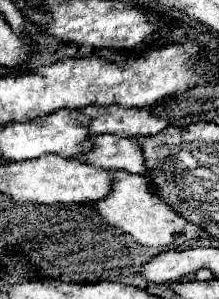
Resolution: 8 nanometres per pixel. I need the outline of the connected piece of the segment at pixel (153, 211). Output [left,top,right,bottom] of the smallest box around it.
[91,172,203,246]

